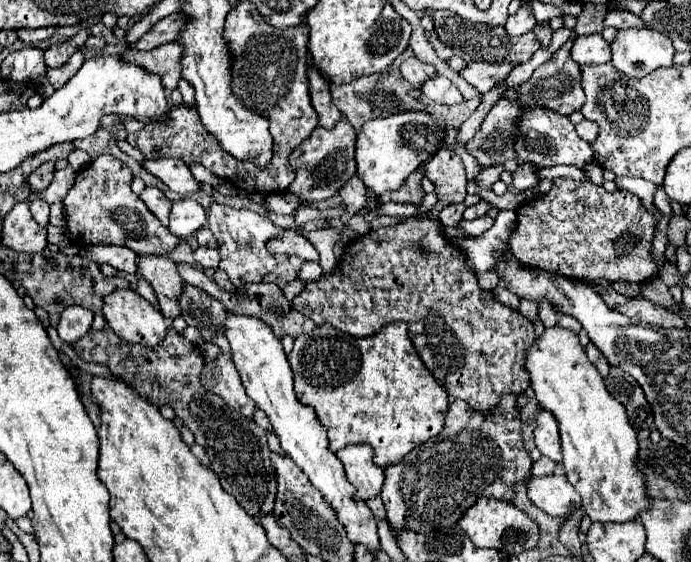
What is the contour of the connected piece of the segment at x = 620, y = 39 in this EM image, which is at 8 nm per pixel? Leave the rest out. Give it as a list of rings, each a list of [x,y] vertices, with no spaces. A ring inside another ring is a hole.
[[[620,29],[614,37],[614,41],[610,43],[610,51],[612,51],[612,65],[624,73],[626,77],[644,77],[648,73],[652,73],[654,69],[660,67],[672,67],[672,57],[674,57],[674,45],[670,41],[670,37],[652,31],[652,29]]]

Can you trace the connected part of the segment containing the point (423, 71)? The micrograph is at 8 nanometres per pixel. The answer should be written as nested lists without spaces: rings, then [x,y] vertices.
[[[416,57],[406,59],[400,65],[400,73],[410,85],[414,85],[414,89],[422,89],[422,81],[428,81],[428,79],[436,77],[436,69],[432,65],[426,65],[426,63],[418,61]]]

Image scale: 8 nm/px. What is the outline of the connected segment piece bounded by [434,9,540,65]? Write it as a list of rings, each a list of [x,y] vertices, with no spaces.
[[[436,11],[434,13],[434,29],[440,37],[442,43],[458,47],[468,61],[486,61],[486,63],[526,63],[530,61],[530,57],[534,55],[536,49],[540,49],[540,43],[536,41],[534,33],[526,33],[522,37],[510,37],[504,27],[498,29],[486,29],[486,25],[480,25],[480,33],[476,31],[474,25],[470,25],[468,21],[462,21],[456,13],[450,11]]]

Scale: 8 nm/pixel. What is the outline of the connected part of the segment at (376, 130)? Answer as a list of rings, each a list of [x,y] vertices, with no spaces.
[[[400,113],[368,121],[356,139],[358,177],[364,181],[366,189],[378,197],[398,191],[418,165],[424,165],[434,153],[438,153],[438,149],[444,147],[444,137],[446,131],[426,113]]]

